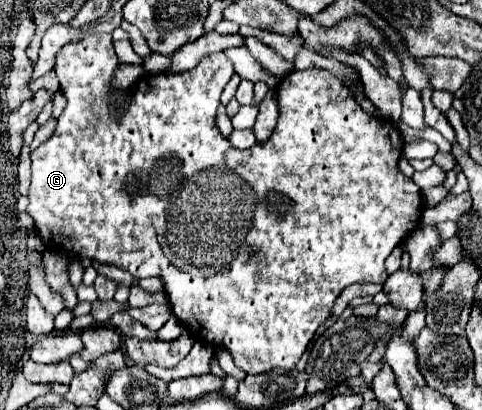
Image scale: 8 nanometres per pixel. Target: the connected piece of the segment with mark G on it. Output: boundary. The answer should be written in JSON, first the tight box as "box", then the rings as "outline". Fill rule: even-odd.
{"box":[27,33,421,375],"outline":[[[99,33],[89,35],[77,43],[67,43],[55,63],[55,73],[59,75],[61,93],[67,99],[67,107],[63,115],[59,117],[55,133],[41,143],[33,155],[31,155],[31,187],[29,187],[29,205],[27,213],[33,217],[35,229],[45,245],[45,249],[51,249],[51,245],[71,257],[85,257],[99,263],[115,265],[123,271],[129,271],[135,279],[143,277],[159,277],[165,283],[165,293],[169,295],[169,303],[173,313],[187,325],[187,331],[195,335],[197,341],[205,341],[211,345],[221,345],[231,351],[233,361],[237,367],[241,367],[245,373],[257,375],[271,371],[275,367],[291,369],[303,351],[307,349],[311,337],[319,329],[321,323],[331,315],[333,303],[339,297],[339,293],[353,283],[385,283],[387,271],[385,271],[385,259],[393,251],[395,245],[399,245],[419,223],[421,217],[421,191],[413,183],[411,177],[405,177],[397,169],[397,157],[401,157],[403,141],[399,133],[399,153],[395,143],[395,125],[389,119],[375,119],[361,111],[359,103],[353,99],[349,91],[345,91],[343,83],[325,69],[303,69],[303,71],[291,71],[277,83],[277,103],[279,103],[279,119],[273,135],[265,143],[256,143],[253,147],[239,151],[229,145],[229,141],[219,133],[215,123],[216,112],[220,105],[221,93],[234,74],[233,63],[229,57],[221,53],[213,53],[201,59],[201,63],[193,71],[183,73],[159,73],[159,75],[143,75],[133,87],[129,89],[127,99],[115,101],[115,87],[111,85],[113,73],[117,71],[119,61],[115,57],[111,35]],[[127,177],[137,177],[137,189],[131,193],[127,191]],[[245,195],[257,195],[253,215],[251,215],[251,227],[245,233]],[[251,249],[257,251],[257,255],[251,259]]]}

